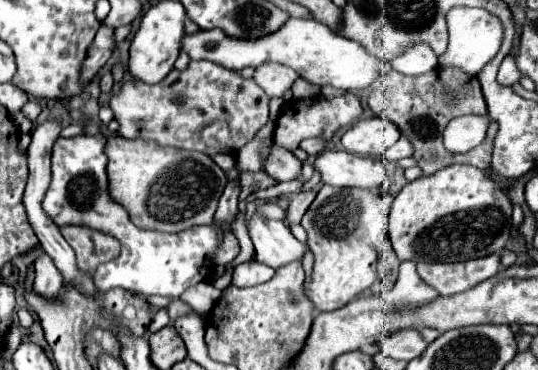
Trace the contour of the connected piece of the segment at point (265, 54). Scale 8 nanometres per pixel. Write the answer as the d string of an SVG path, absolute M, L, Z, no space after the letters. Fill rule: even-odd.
M289 18L281 30L267 34L259 40L243 40L243 38L229 38L223 30L199 30L195 34L185 34L181 50L189 56L189 60L211 60L227 70L243 70L245 66L257 68L265 62L277 62L283 66L293 68L301 78L317 86L333 86L341 90L355 90L371 86L385 62L377 60L369 54L361 44L339 36L329 26L317 20L297 20Z

